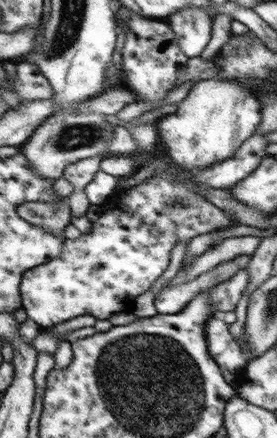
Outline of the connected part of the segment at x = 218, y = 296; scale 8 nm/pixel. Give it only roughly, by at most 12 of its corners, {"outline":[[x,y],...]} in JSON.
{"outline":[[247,269],[209,293],[220,315],[234,311],[248,283]]}

